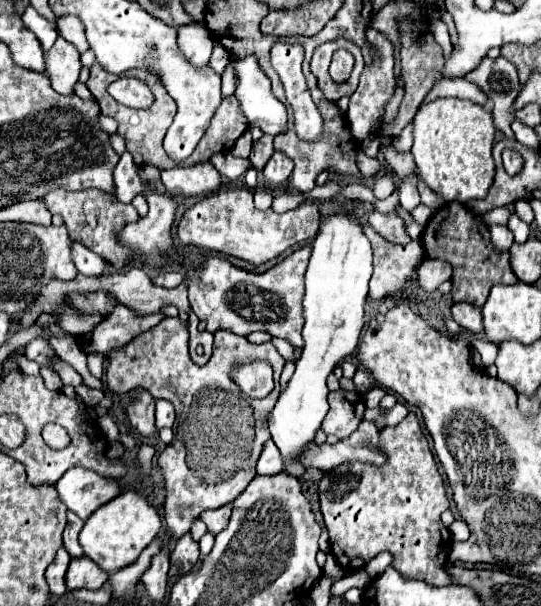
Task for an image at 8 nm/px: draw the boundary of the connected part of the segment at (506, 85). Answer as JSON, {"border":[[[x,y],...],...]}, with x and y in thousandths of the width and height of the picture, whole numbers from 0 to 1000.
{"border":[[[930,92],[919,99],[893,96],[889,109],[860,129],[882,139],[911,168],[915,211],[926,215],[933,224],[948,228],[948,218],[945,218],[945,201],[952,198],[948,168],[963,149],[956,112]]]}

